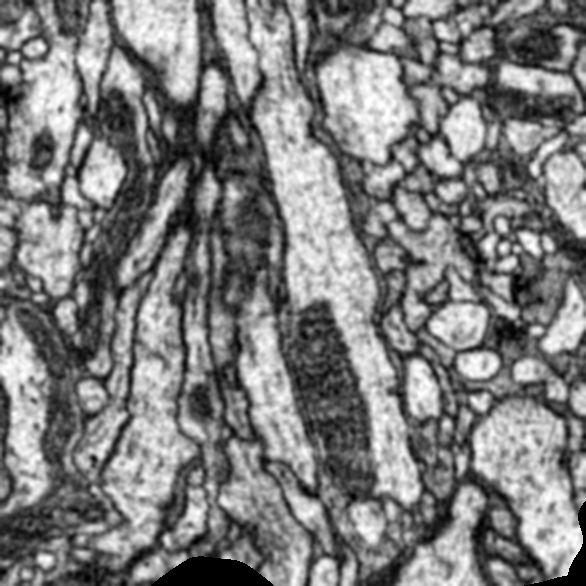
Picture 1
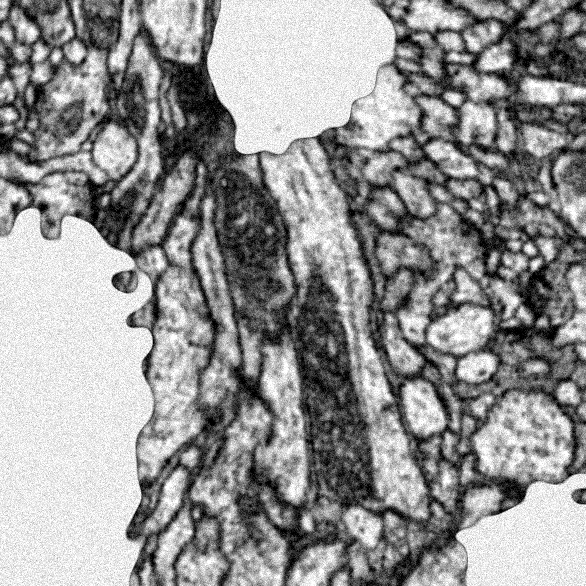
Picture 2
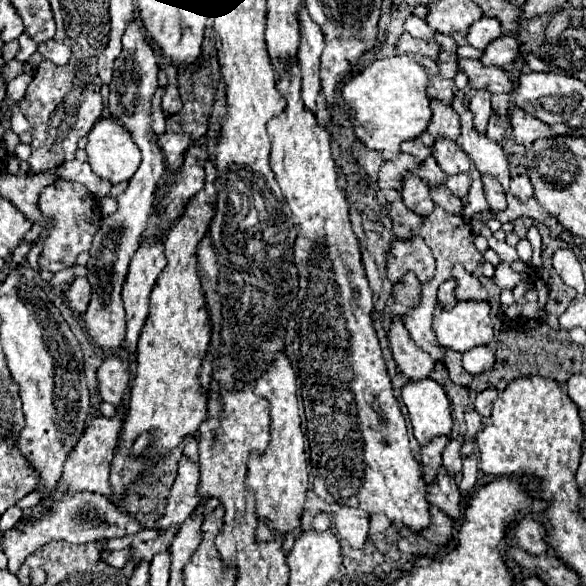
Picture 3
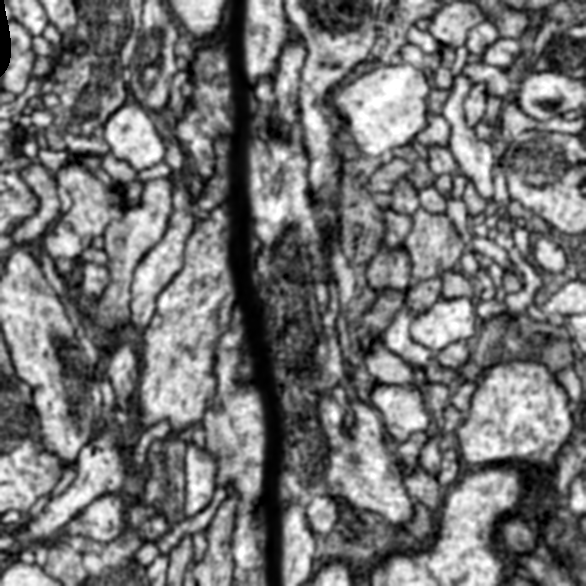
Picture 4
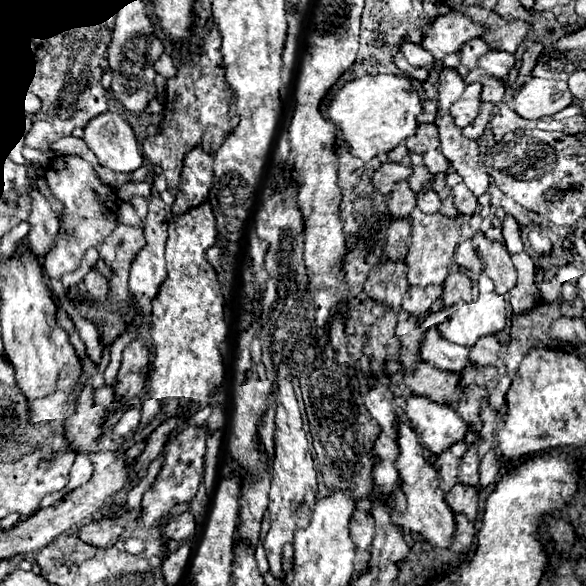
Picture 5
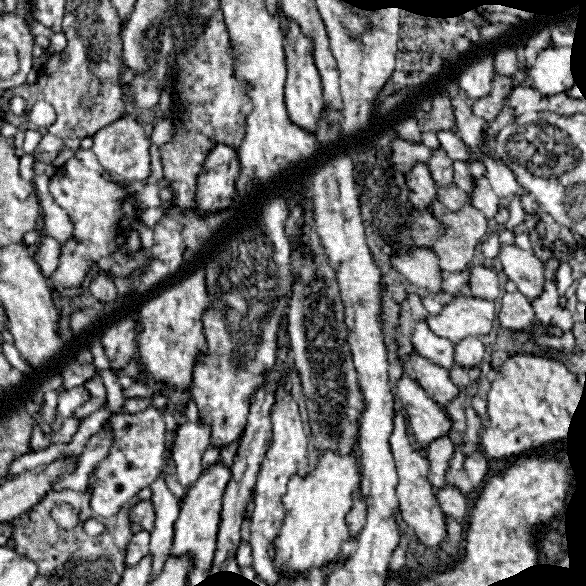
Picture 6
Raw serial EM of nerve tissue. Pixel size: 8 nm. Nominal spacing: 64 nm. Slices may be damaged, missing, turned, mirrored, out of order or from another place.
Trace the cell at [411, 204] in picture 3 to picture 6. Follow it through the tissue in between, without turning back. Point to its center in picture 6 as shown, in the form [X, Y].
[422, 186]

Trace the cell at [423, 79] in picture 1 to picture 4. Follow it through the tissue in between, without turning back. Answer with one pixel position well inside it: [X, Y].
[438, 99]

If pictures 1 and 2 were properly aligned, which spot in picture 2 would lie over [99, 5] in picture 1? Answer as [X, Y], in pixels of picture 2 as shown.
[127, 10]

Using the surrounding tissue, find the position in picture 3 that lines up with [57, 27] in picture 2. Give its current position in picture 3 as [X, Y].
[37, 29]

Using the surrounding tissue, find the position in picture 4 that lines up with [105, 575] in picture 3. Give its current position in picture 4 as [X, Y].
[125, 574]

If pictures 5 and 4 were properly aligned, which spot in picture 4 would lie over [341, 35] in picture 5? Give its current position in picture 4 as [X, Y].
[359, 27]

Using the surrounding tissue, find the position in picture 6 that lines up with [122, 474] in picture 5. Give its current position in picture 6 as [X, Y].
[79, 451]

